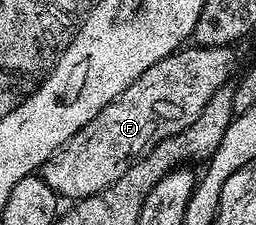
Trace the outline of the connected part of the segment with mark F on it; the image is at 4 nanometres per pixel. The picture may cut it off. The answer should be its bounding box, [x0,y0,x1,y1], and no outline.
[40,46,235,202]

